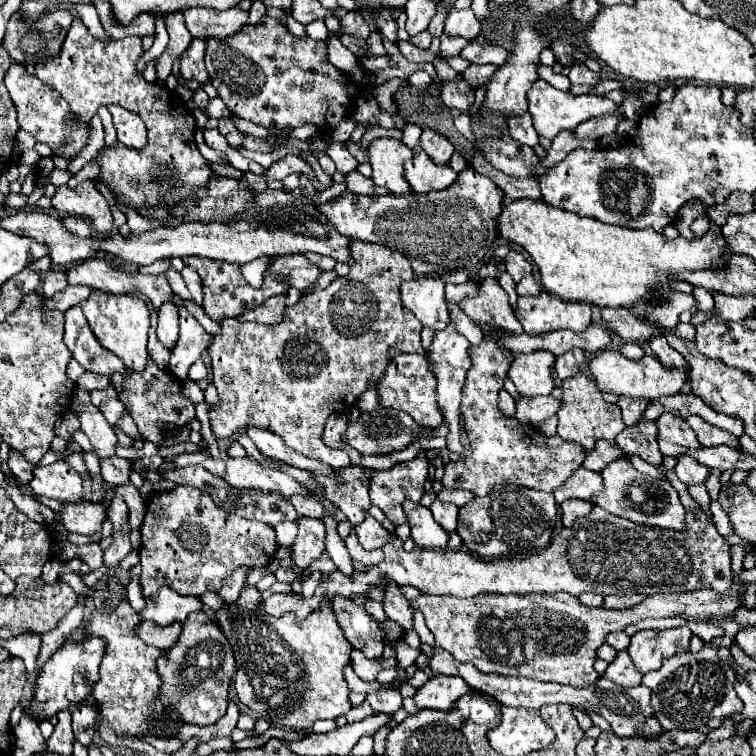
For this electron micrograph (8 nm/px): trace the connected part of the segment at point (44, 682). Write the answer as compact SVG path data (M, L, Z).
M88 637L82 641L70 641L64 643L64 647L60 647L44 665L42 673L38 675L38 685L36 685L36 693L34 693L34 701L32 701L32 711L38 717L52 717L62 709L72 709L74 705L86 701L90 697L90 689L94 687L94 683L98 683L98 667L102 663L102 657L106 653L106 639L102 637Z

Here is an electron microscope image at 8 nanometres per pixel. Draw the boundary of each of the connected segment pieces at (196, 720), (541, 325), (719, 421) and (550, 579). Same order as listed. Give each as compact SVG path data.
M202 611L190 615L178 643L170 649L170 655L166 655L166 659L158 659L158 671L162 673L162 695L166 695L166 703L174 707L184 723L200 727L212 725L224 717L234 669L236 659L228 639L220 631L218 623Z
M542 291L538 297L518 297L516 319L528 335L556 329L582 333L590 325L590 303L562 301L556 295Z
M680 393L680 395L670 395L670 397L658 397L658 399L650 401L644 415L640 417L640 421L658 421L658 417L662 413L672 413L682 419L686 419L690 415L698 415L698 417L706 419L710 425L720 427L724 431L730 431L736 437L744 435L742 423L738 423L738 419L730 419L728 415L714 411L710 405L706 405L702 399L698 399L692 393L690 395Z
M598 505L592 507L592 511L584 517L578 517L572 527L562 529L548 547L536 551L530 557L502 557L494 561L482 561L466 551L452 551L452 549L420 549L414 547L414 551L404 551L402 541L394 539L384 547L384 561L378 565L366 567L366 571L354 571L352 575L344 575L340 569L322 575L320 585L312 597L302 597L298 593L276 593L260 603L260 609L264 609L268 615L282 617L284 613L294 613L298 621L306 619L312 611L318 611L318 607L324 601L332 601L336 595L342 595L346 599L354 597L366 597L370 589L386 589L386 579L392 579L400 587L414 585L424 593L434 595L454 595L454 597L474 597L480 593L558 593L566 591L572 595L580 595L586 591L600 593L600 595L628 595L628 593L678 593L678 591L694 591L702 587L728 591L732 585L732 569L730 569L730 545L726 539L716 531L716 527L708 521L704 511L692 513L688 511L688 529L686 531L670 531L660 527L648 527L648 525L636 525L626 519L618 519L610 515L608 511L600 509Z

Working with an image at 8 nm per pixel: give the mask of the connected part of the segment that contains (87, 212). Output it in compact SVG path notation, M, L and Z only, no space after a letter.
M82 181L74 189L60 185L52 197L52 209L60 215L90 219L100 235L108 235L112 231L110 203L98 193L94 181Z

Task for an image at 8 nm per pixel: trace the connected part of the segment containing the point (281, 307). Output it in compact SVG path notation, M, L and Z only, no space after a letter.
M282 293L282 295L266 299L266 303L262 303L262 307L256 307L254 311L246 311L246 313L238 315L236 319L274 325L274 323L284 321L284 311L286 311L286 295Z

